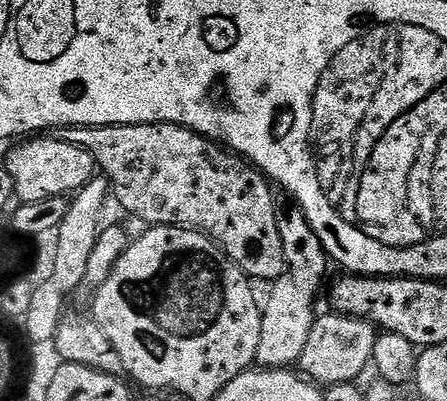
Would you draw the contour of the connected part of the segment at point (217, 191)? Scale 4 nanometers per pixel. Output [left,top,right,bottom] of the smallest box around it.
[48,125,286,283]

